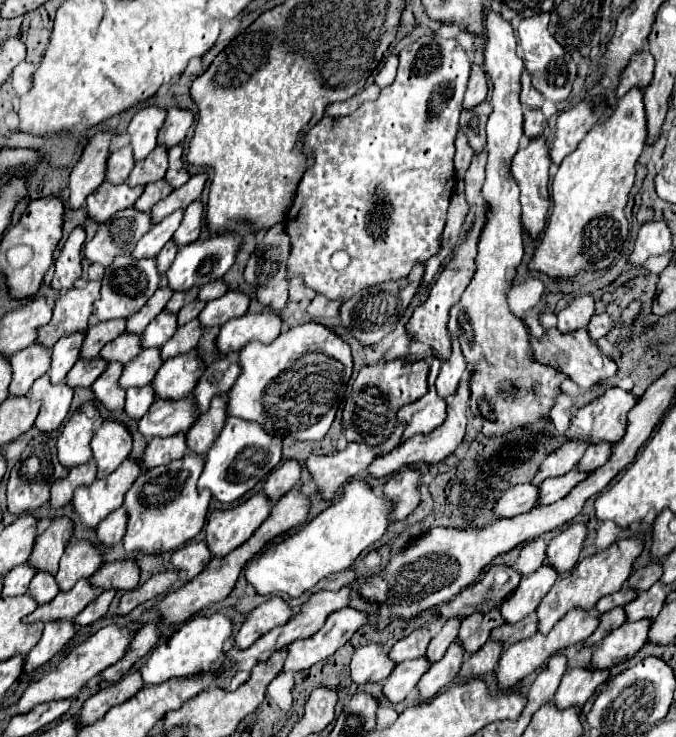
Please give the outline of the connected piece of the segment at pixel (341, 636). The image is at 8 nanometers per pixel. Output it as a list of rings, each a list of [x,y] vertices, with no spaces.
[[[346,607],[346,611],[334,611],[334,615],[330,615],[318,633],[288,647],[284,671],[302,671],[318,661],[324,661],[338,647],[346,645],[352,635],[366,623],[370,623],[370,615],[366,611],[352,607]]]

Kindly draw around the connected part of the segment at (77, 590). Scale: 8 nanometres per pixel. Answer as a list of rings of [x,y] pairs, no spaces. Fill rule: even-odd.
[[[86,579],[78,581],[76,587],[72,591],[64,591],[58,593],[52,603],[46,603],[42,607],[36,607],[34,613],[30,613],[24,621],[26,623],[50,623],[50,621],[62,621],[62,619],[74,619],[78,613],[82,613],[86,609],[86,605],[90,605],[96,597],[98,597],[98,589],[90,587],[90,583]]]

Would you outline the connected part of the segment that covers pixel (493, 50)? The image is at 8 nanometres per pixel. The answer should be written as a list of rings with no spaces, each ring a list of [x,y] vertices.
[[[486,13],[486,51],[484,67],[492,81],[492,115],[488,119],[488,165],[486,183],[482,187],[482,203],[486,207],[486,221],[478,239],[476,271],[470,285],[462,293],[458,305],[450,309],[448,331],[458,337],[468,367],[474,369],[472,377],[472,403],[486,401],[494,417],[484,419],[482,433],[490,439],[510,433],[524,433],[532,429],[538,437],[552,427],[550,409],[556,405],[556,397],[562,393],[560,385],[568,377],[554,371],[550,365],[542,365],[534,359],[530,349],[530,335],[522,319],[518,319],[508,307],[508,291],[512,279],[506,277],[510,267],[518,267],[522,261],[522,223],[520,223],[520,191],[510,175],[510,163],[516,155],[522,139],[522,103],[520,103],[520,75],[524,61],[518,55],[514,29],[498,13]]]

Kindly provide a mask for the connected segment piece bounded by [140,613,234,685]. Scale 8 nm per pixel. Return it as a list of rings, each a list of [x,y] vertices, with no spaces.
[[[214,613],[210,617],[196,615],[188,619],[168,641],[162,641],[156,645],[152,655],[148,657],[146,665],[140,669],[144,683],[156,685],[164,683],[172,677],[186,677],[202,671],[210,671],[212,663],[224,655],[224,643],[234,635],[234,621],[230,615]]]

